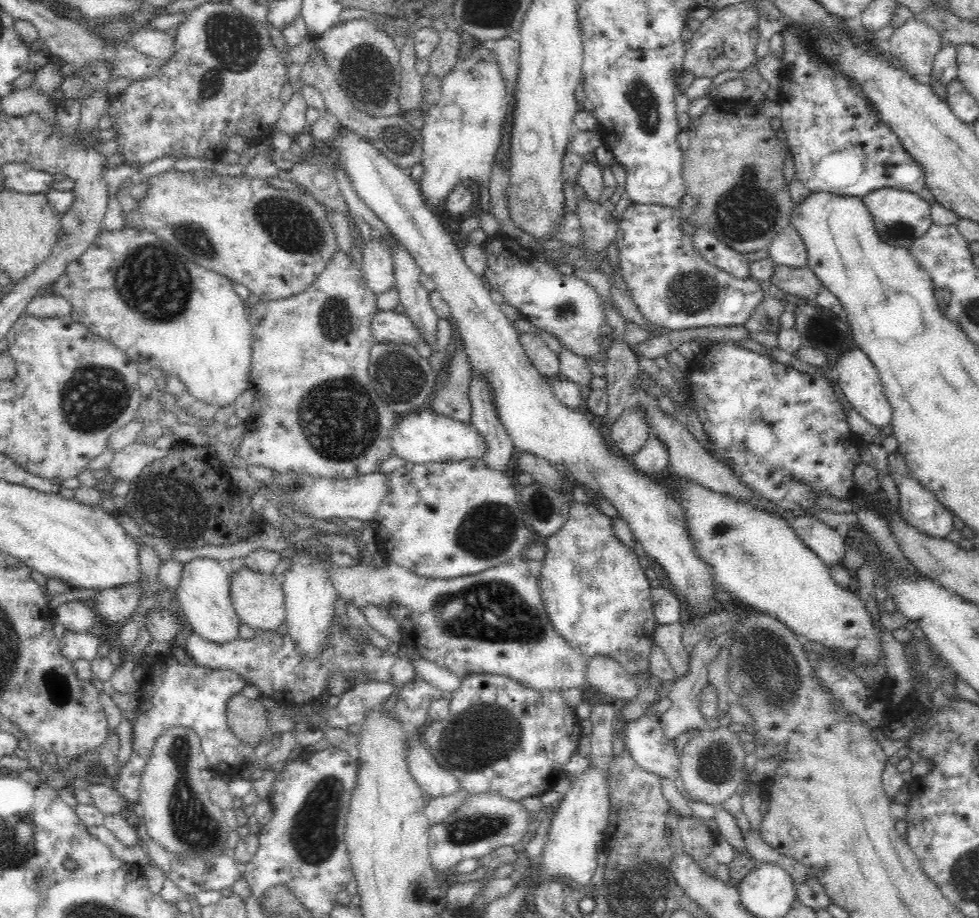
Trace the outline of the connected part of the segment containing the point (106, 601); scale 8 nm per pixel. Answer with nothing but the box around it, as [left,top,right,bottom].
[90,584,144,630]

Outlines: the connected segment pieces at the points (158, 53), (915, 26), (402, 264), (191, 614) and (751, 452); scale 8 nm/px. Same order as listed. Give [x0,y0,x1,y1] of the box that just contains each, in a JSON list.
[[130,29,176,62],[889,17,944,77],[380,232,439,346],[177,557,242,644],[688,341,866,511]]

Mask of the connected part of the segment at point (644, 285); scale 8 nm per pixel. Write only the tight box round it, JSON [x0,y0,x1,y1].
[615,202,766,330]

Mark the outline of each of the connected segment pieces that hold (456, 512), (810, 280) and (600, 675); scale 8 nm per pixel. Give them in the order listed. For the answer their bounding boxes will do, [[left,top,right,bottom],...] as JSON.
[[373,459,530,579],[768,262,823,302],[585,656,638,705]]

